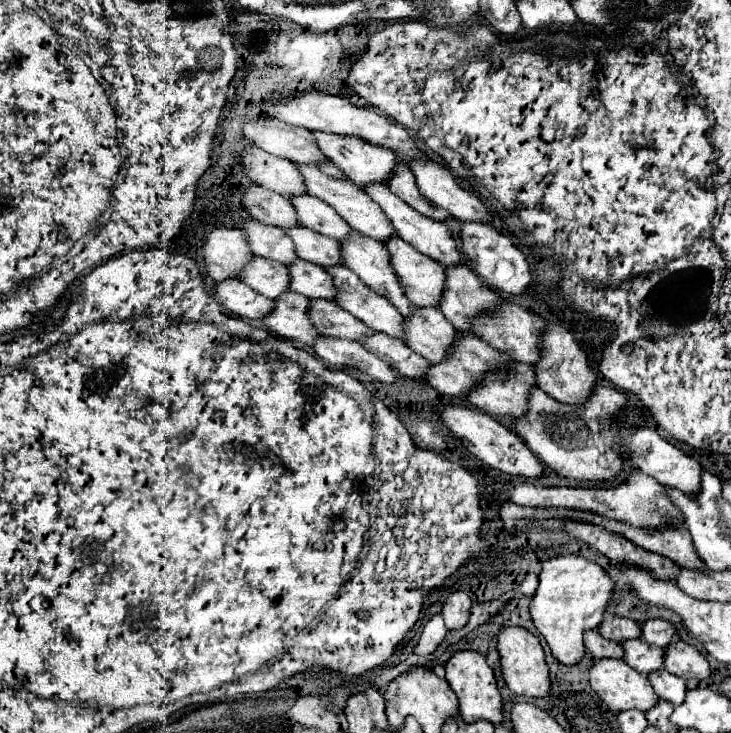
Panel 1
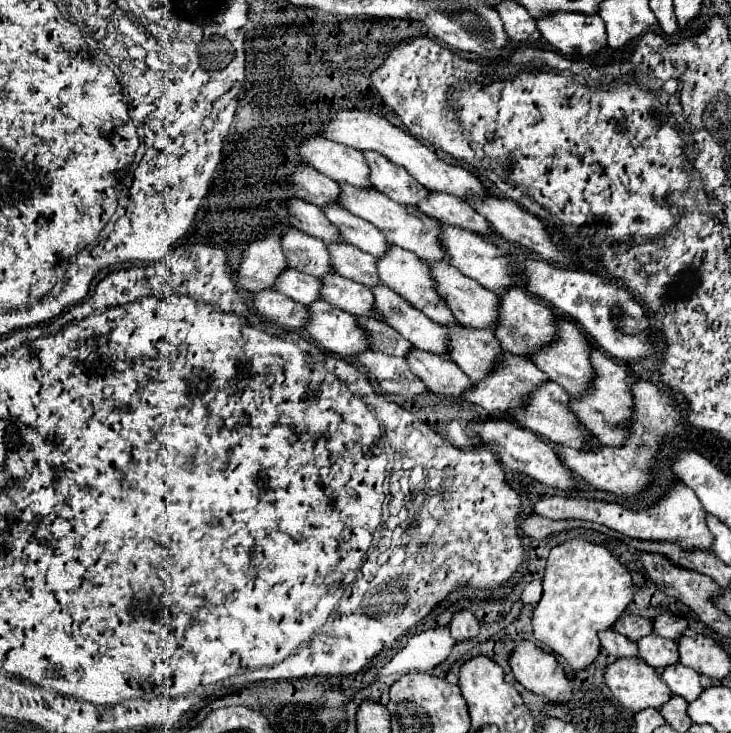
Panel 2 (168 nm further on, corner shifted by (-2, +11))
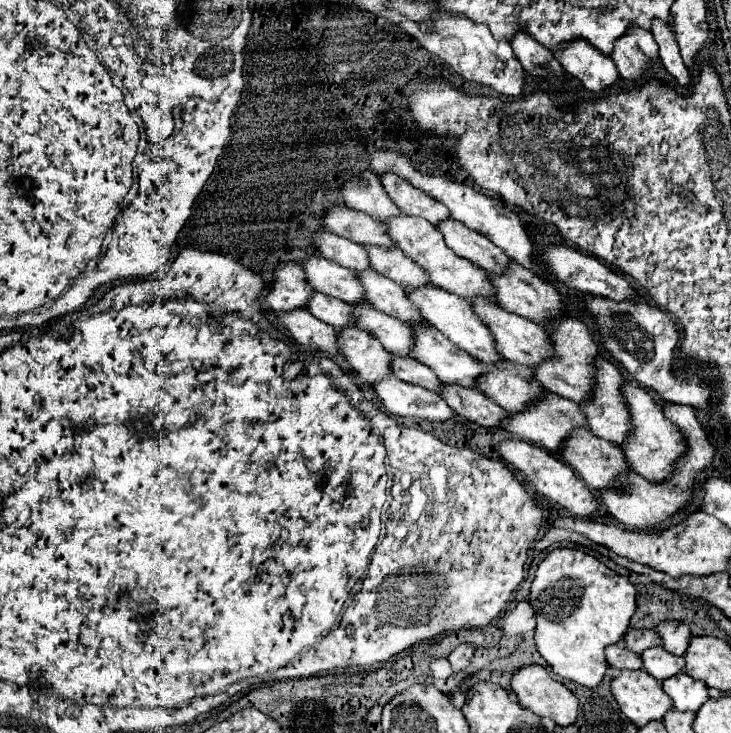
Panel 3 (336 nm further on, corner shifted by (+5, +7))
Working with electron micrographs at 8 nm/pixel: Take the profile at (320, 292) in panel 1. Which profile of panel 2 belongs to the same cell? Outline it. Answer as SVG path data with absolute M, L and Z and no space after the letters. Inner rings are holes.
M331 273L329 277L321 277L321 297L329 301L331 305L351 313L351 315L367 315L375 317L373 309L373 293L369 287L349 281L347 277L341 277L337 273Z

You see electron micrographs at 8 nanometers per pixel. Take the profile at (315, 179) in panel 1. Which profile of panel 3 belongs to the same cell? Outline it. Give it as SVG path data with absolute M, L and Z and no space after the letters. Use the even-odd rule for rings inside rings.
M402 215L402 217L394 217L390 221L384 221L390 235L394 237L394 241L398 243L398 247L414 261L418 261L418 265L422 265L432 283L440 289L446 289L458 297L464 297L464 299L474 299L474 297L484 297L492 303L496 303L496 291L492 287L492 281L488 279L486 271L480 269L478 265L458 257L446 243L444 243L444 237L442 233L438 231L438 227L430 225L426 219L422 217L410 217L410 215Z

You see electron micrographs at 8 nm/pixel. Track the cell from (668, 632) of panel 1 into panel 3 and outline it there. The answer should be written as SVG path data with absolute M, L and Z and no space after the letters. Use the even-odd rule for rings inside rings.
M666 621L658 627L658 635L662 637L664 649L668 649L674 655L684 655L686 645L692 639L690 627L686 623L676 623L676 621Z

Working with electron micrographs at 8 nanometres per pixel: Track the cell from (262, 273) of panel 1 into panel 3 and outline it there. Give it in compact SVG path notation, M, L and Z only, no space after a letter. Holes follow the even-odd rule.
M322 293L312 295L312 299L308 303L308 311L314 317L318 317L320 321L326 321L328 325L332 325L334 329L348 329L348 327L356 325L356 317L348 303L322 295Z

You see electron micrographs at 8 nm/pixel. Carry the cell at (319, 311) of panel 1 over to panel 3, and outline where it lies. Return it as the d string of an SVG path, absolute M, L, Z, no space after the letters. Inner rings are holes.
M392 357L392 373L400 381L420 385L420 387L424 387L428 391L434 391L434 393L440 393L442 385L444 385L442 381L438 381L438 377L432 369L428 369L424 363L414 361L414 359Z

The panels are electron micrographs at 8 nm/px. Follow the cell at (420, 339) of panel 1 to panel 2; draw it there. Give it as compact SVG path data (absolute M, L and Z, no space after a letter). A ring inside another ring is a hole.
M461 323L445 325L449 333L449 353L445 359L457 363L471 381L483 379L493 367L501 347L491 329L469 329Z

